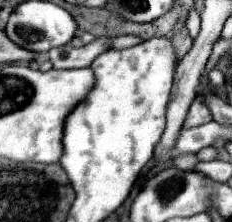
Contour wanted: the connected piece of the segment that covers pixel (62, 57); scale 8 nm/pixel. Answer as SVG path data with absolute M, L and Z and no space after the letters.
M97 37L89 45L79 47L79 49L75 49L71 45L55 47L55 49L51 49L49 59L55 69L79 69L79 67L89 67L91 61L97 55L105 53L109 47L111 47L111 39Z

